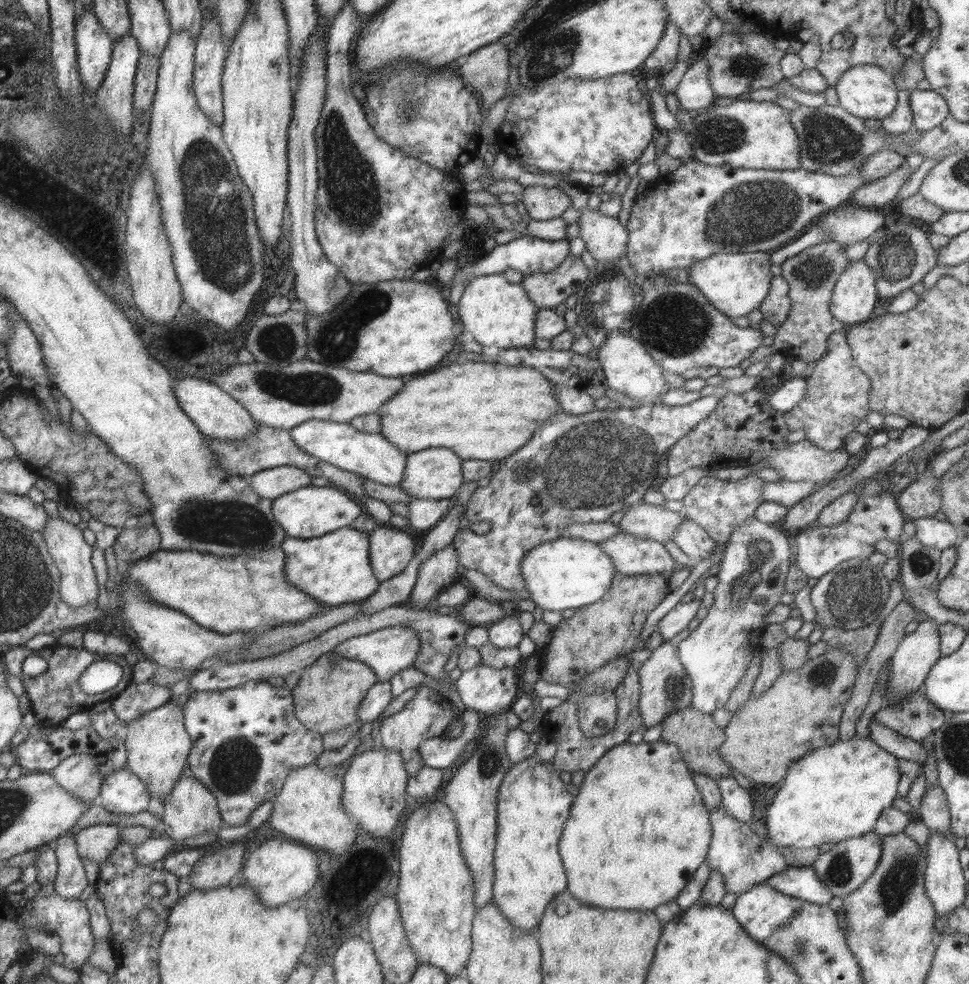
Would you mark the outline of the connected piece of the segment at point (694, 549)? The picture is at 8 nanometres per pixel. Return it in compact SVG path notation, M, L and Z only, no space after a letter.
M684 519L676 529L673 541L695 563L712 556L715 540L692 519Z

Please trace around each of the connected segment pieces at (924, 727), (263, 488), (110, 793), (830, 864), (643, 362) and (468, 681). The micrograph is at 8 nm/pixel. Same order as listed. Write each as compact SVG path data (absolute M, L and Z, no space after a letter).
M923 687L914 691L914 695L902 707L884 706L872 719L887 726L906 738L922 743L924 737L935 732L946 722L944 711L936 709L924 692Z
M277 466L261 470L250 477L253 491L260 498L270 499L308 486L313 478L295 466Z
M126 764L103 779L101 803L114 814L136 814L148 808L151 794L145 782Z
M874 831L858 838L837 842L831 850L818 855L813 864L818 880L833 894L845 897L860 888L875 871L881 857L882 839Z
M616 328L607 335L604 344L598 348L598 361L604 371L607 386L630 398L642 401L646 405L654 405L657 398L670 390L670 384L664 378L665 370L648 354L644 345L635 339L629 331Z
M480 663L463 670L455 686L468 709L486 714L504 714L510 710L518 696L514 667L497 669Z

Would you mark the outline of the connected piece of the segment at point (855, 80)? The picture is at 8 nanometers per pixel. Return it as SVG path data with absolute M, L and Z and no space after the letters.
M859 64L851 66L836 84L840 106L848 113L862 119L881 120L887 118L898 106L898 87L890 75L879 66Z

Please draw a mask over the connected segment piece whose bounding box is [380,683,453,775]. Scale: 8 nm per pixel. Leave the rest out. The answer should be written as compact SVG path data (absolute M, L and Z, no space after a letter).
M428 685L414 686L416 696L399 712L386 717L381 722L380 736L382 744L387 749L397 750L403 758L404 766L409 775L415 775L425 764L418 752L419 742L435 736L442 736L453 717L452 705L446 697Z

